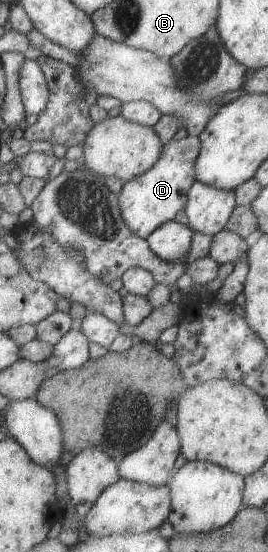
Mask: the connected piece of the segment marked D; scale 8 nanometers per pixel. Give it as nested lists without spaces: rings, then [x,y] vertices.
[[[185,135],[178,141],[169,140],[162,145],[161,157],[148,171],[125,183],[119,196],[122,216],[130,229],[142,239],[146,240],[154,229],[166,221],[175,220],[176,213],[185,209],[189,189],[196,180],[196,162],[200,150],[198,136]]]

